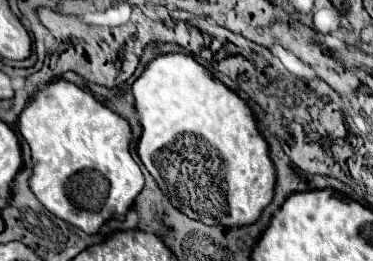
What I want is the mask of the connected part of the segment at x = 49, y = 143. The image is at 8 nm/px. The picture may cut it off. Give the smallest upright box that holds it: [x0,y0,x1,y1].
[17,78,143,234]

